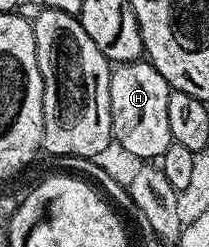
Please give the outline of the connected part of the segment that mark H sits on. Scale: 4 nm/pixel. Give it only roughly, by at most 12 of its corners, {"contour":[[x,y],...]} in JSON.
{"contour":[[148,60],[109,75],[113,141],[138,160],[174,142],[171,87]]}

